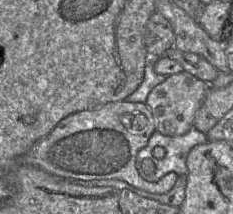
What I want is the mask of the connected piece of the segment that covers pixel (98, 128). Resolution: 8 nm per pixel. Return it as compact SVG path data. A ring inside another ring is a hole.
M125 100L109 102L97 109L75 112L63 118L46 137L31 147L23 160L49 174L63 179L85 181L118 179L150 193L165 194L174 186L178 178L176 173L169 172L157 182L148 182L139 175L136 168L138 151L147 145L149 138L155 131L155 119L145 103L127 102ZM136 113L144 115L147 119L146 127L140 132L129 130L120 120L124 114Z

